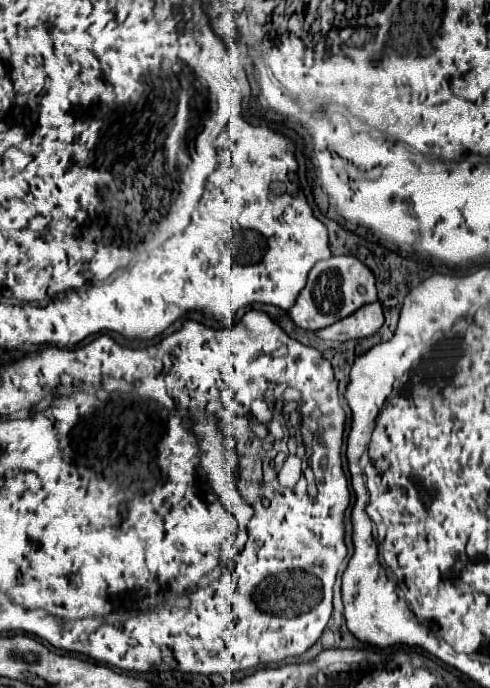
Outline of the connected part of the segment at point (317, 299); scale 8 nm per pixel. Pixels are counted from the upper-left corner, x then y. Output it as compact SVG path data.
M332 256L328 260L316 262L316 266L310 270L308 284L298 294L296 304L288 310L288 316L296 326L316 332L350 316L352 312L374 300L378 298L372 270L366 264L362 264L356 256Z

